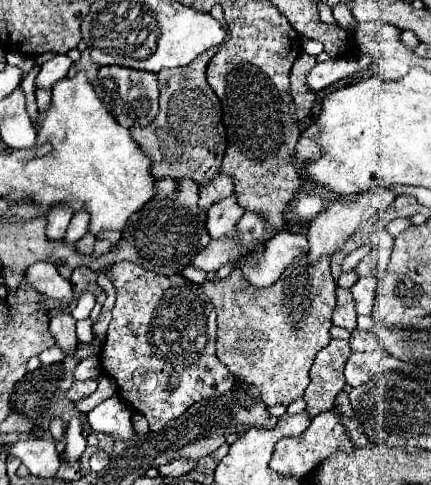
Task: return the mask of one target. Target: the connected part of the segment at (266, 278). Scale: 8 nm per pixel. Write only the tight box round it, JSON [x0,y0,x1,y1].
[239,231,309,287]

